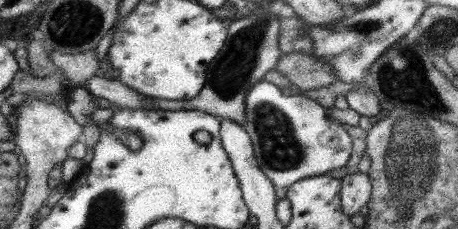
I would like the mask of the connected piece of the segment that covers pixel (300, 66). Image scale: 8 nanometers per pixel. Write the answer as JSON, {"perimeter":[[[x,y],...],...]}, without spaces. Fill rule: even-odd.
{"perimeter":[[[303,53],[281,54],[275,70],[289,78],[294,90],[313,90],[339,81],[330,64]]]}

